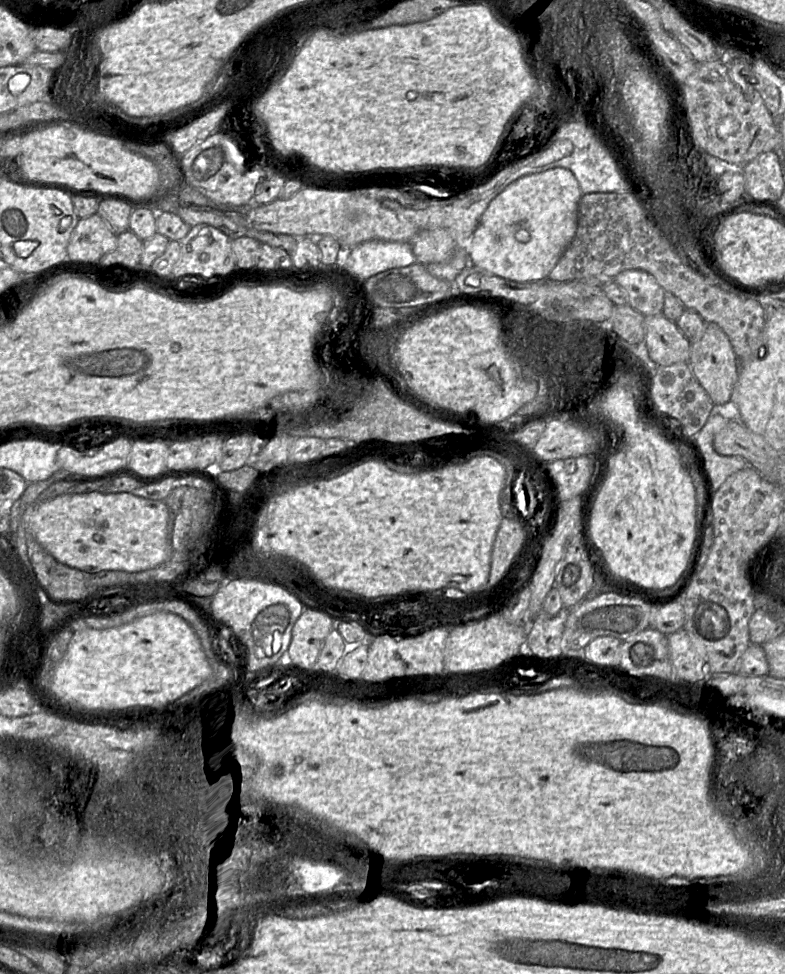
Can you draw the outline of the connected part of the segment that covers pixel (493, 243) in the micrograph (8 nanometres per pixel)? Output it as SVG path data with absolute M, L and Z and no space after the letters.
M562 167L520 177L488 205L470 242L470 264L518 281L546 281L575 237L583 194L574 174Z

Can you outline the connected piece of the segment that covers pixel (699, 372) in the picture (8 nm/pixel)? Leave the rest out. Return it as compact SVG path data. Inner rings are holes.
M707 323L702 338L691 344L689 365L693 375L714 405L723 405L732 399L732 393L738 380L739 359L728 336L717 324Z

